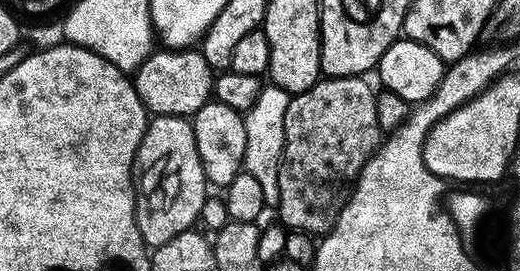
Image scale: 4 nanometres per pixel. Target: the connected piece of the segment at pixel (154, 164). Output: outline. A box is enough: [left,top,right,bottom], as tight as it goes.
[135,115,209,249]

